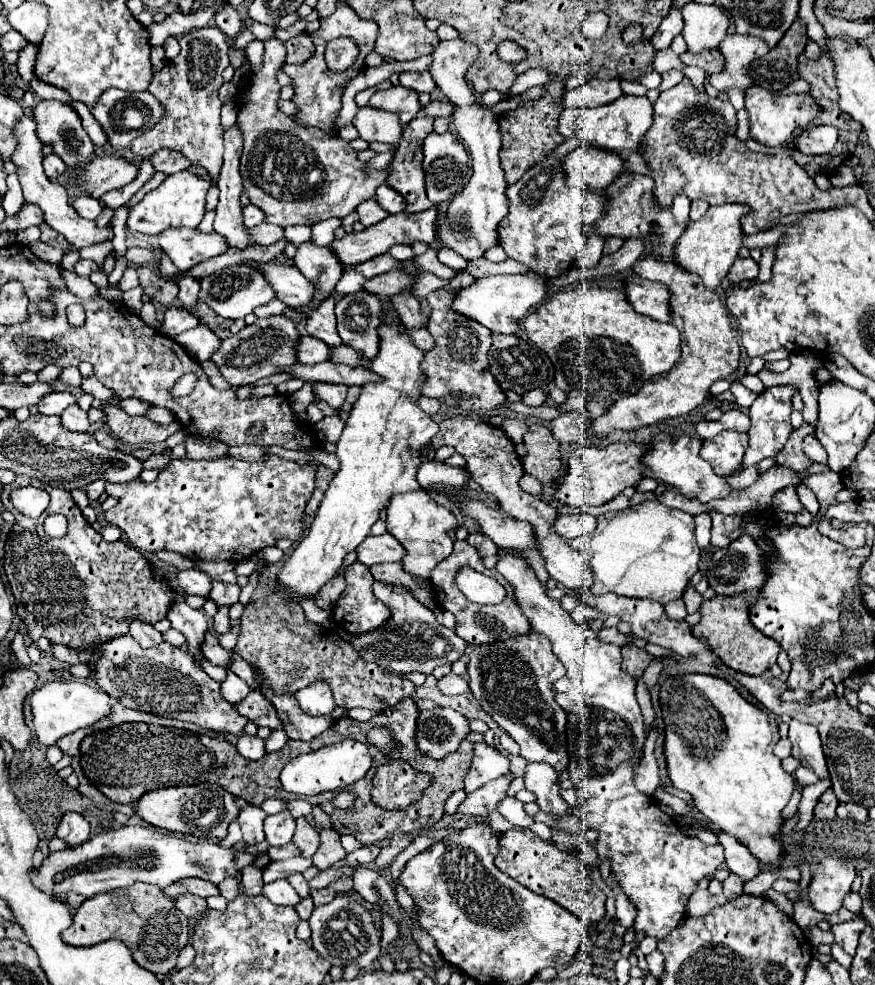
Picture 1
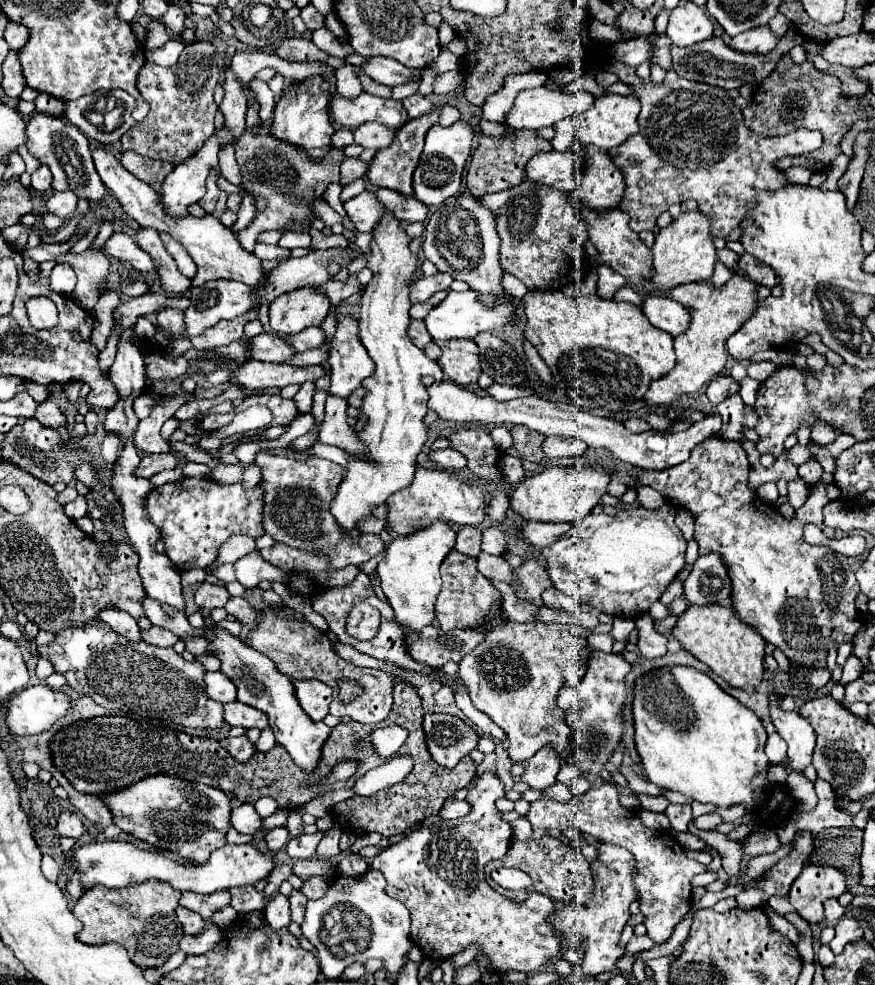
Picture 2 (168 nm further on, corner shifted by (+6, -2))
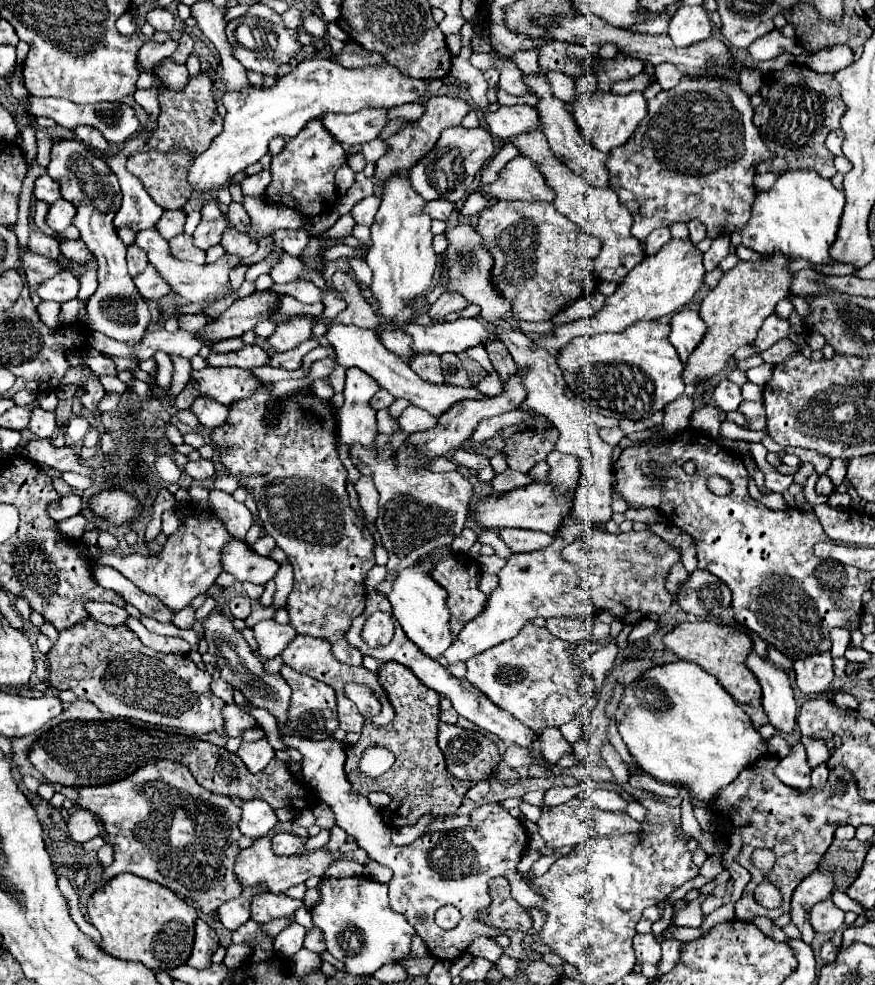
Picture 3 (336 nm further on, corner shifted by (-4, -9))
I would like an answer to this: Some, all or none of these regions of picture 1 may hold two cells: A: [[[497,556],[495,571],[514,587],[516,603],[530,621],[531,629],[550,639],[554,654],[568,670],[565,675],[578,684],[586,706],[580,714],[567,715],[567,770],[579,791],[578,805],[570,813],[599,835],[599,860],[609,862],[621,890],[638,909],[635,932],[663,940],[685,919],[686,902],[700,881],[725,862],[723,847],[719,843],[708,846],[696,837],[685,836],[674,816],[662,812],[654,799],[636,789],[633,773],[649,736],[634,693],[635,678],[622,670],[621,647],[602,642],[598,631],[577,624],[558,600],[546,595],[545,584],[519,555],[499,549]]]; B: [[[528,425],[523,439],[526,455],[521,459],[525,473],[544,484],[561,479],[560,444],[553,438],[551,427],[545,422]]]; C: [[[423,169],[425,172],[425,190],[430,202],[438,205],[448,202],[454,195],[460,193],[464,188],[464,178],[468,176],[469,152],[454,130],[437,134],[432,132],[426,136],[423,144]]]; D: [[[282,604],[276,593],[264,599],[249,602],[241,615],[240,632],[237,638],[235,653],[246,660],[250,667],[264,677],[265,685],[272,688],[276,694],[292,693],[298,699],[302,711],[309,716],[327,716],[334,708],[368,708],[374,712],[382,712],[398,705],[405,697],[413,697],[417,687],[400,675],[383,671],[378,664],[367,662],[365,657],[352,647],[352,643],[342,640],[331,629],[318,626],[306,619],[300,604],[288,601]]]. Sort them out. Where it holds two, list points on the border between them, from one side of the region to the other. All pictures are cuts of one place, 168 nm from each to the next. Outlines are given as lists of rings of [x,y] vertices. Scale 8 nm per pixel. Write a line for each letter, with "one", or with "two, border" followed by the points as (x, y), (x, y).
A: one
B: one
C: one
D: two, border (293, 693), (305, 685), (322, 680), (329, 685), (337, 706)

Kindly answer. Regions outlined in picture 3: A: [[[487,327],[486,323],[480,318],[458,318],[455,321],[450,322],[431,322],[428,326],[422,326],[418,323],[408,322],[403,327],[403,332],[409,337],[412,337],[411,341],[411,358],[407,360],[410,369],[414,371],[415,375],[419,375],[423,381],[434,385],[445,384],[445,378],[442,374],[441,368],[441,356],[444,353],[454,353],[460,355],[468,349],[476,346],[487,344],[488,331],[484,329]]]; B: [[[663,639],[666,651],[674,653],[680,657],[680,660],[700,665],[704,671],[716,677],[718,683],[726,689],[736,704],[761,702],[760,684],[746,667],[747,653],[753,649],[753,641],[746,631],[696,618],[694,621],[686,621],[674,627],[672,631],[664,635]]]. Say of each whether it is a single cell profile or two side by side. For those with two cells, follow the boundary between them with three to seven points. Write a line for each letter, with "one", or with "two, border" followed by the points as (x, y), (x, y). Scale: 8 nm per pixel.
A: two, border (440, 356), (425, 353), (411, 358)
B: one

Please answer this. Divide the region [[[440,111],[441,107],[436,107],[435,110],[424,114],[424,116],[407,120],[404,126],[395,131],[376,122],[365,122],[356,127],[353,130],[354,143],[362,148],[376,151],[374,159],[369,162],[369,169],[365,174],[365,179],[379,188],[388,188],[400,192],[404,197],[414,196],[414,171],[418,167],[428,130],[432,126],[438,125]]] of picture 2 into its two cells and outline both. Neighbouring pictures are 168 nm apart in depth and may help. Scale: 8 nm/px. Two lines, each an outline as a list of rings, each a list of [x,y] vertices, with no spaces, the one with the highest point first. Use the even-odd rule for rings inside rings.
[[[436,107],[435,110],[424,114],[424,116],[407,120],[404,126],[395,130],[392,144],[389,144],[383,150],[376,151],[374,159],[369,162],[369,169],[365,174],[365,179],[379,188],[388,188],[392,191],[400,192],[404,197],[414,196],[414,171],[418,167],[428,130],[432,126],[438,125],[440,111],[441,107]]]
[[[365,122],[353,130],[354,143],[362,148],[379,151],[392,144],[395,131],[376,122]]]

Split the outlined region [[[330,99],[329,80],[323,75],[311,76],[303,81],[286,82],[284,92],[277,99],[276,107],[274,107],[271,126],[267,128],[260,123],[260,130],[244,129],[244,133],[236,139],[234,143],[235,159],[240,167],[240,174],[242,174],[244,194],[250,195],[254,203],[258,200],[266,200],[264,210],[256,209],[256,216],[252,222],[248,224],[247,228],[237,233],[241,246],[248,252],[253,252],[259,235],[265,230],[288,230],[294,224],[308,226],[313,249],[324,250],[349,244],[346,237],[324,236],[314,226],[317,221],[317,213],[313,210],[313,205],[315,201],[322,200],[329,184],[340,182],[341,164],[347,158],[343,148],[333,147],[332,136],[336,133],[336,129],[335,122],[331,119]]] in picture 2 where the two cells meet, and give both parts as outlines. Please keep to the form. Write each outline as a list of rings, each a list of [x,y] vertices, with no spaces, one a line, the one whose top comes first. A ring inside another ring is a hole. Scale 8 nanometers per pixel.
[[[323,75],[311,76],[303,81],[286,82],[284,92],[273,110],[270,134],[279,140],[301,146],[312,159],[326,157],[332,150],[332,136],[336,133],[331,119],[329,80]]]
[[[263,123],[260,130],[244,129],[244,133],[235,141],[235,159],[242,174],[244,194],[250,195],[254,203],[266,200],[264,210],[256,209],[256,216],[247,228],[237,233],[241,246],[248,252],[253,252],[254,245],[265,230],[288,230],[294,224],[306,224],[312,237],[312,246],[316,250],[341,247],[348,245],[346,237],[335,235],[324,236],[314,226],[317,213],[313,210],[315,201],[322,200],[329,184],[340,182],[341,164],[347,156],[343,148],[332,147],[331,152],[324,158],[312,159],[301,146],[279,140]]]

